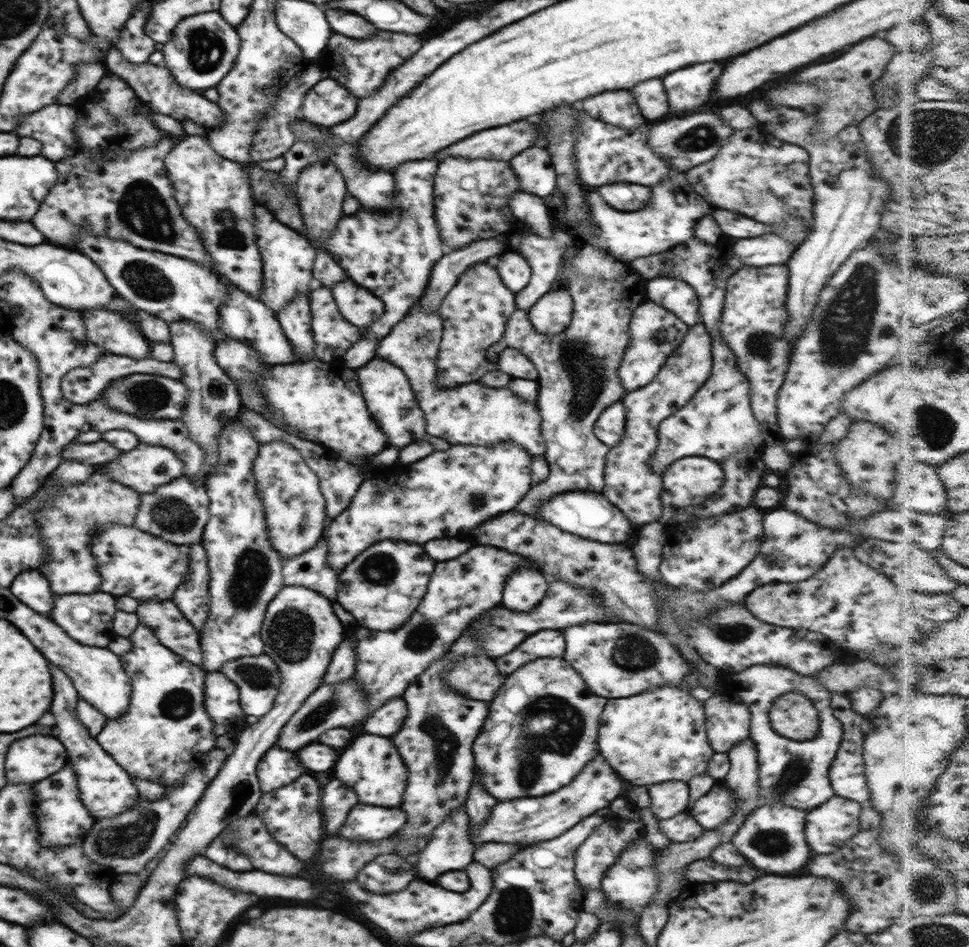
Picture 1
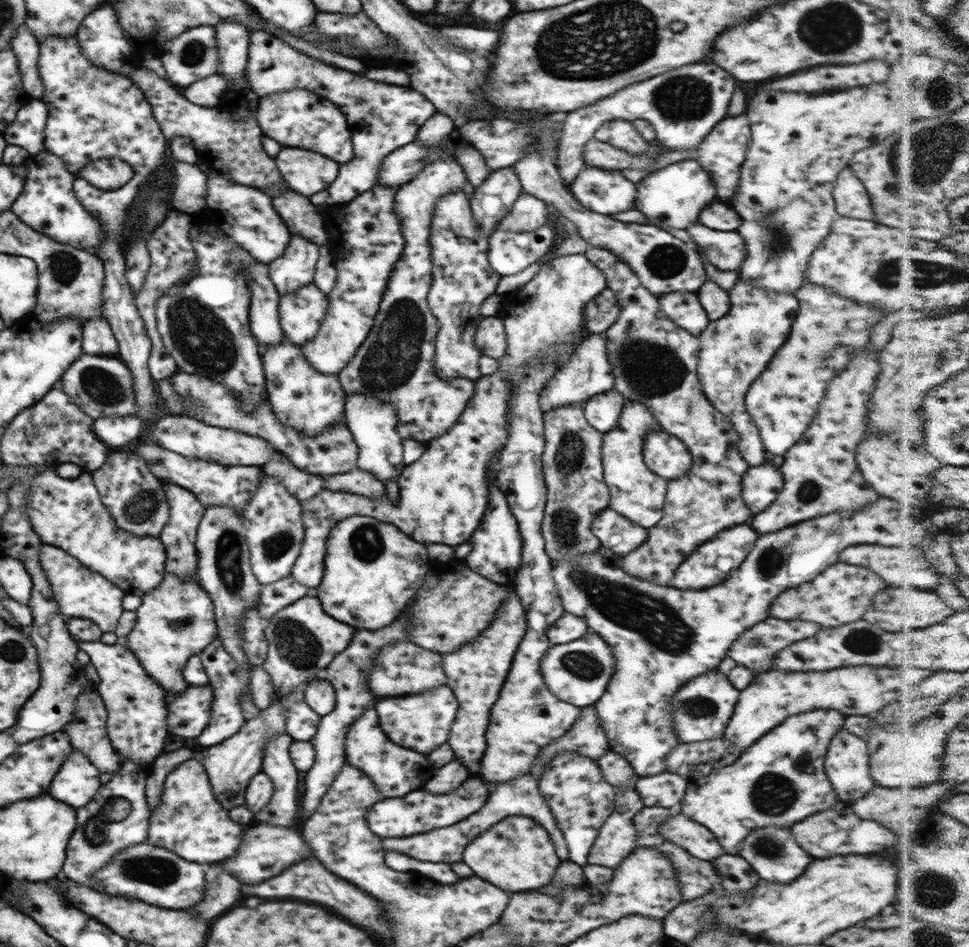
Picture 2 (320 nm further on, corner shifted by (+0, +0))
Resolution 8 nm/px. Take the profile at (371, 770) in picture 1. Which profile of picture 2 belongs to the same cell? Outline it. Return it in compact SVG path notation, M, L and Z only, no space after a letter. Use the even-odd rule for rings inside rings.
M375 708L364 710L364 714L349 726L345 736L345 755L348 763L372 779L384 798L398 798L424 788L436 771L428 756L394 744L386 736L380 728Z

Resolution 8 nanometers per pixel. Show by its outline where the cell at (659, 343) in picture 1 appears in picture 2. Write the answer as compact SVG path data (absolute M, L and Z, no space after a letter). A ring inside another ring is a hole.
M587 333L569 361L561 364L558 372L548 379L540 392L539 406L543 413L548 413L560 407L584 404L592 396L614 388L614 375L611 373L611 364L607 355L607 334Z

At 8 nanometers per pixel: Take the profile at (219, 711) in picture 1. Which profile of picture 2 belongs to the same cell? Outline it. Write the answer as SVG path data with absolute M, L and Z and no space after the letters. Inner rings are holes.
M194 686L181 690L170 702L167 703L167 729L170 735L183 739L197 737L209 721L213 692L211 686Z

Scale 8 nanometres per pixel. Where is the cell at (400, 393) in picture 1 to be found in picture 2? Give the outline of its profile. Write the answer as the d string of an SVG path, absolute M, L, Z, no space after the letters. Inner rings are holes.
M348 395L345 399L343 418L358 445L357 469L380 478L385 485L389 483L389 480L397 478L403 472L405 465L403 462L404 440L398 435L398 427L396 427L398 422L396 407L392 403L382 403L380 399L371 398L371 396Z

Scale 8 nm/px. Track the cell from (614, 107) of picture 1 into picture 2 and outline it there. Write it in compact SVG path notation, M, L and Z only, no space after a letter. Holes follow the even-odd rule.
M612 120L604 122L593 136L600 142L605 142L624 150L628 154L642 154L648 152L651 143L642 138L642 135L634 128L632 121Z

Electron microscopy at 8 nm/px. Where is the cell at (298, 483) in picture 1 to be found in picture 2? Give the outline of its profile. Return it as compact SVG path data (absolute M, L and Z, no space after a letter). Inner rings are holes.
M262 472L263 481L243 509L245 540L249 548L250 566L261 585L267 585L291 575L304 542L303 506L277 478Z

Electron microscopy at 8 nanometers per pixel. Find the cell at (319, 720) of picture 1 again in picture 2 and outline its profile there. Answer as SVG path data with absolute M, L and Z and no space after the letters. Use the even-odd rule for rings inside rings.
M274 701L263 709L252 720L246 721L240 732L209 748L197 747L192 758L196 759L206 769L215 799L226 809L236 808L245 804L245 792L250 779L262 770L264 747L269 737L276 733L285 733L287 707Z

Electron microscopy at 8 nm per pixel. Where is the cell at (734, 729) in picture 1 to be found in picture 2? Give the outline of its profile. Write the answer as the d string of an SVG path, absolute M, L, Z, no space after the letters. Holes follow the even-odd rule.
M717 670L686 681L671 698L672 724L680 743L711 741L723 736L739 697L738 690Z

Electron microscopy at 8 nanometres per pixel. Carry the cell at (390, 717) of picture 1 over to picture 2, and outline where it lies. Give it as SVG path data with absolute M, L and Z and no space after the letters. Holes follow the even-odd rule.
M448 685L437 686L418 694L379 698L374 705L380 728L386 736L394 744L425 756L447 742L459 707L457 698Z

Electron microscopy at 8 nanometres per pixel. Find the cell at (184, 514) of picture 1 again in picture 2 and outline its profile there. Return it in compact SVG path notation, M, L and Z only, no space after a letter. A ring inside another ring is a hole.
M111 449L106 462L91 474L102 504L112 515L116 526L136 537L160 537L169 517L169 504L163 484L148 470L138 453Z

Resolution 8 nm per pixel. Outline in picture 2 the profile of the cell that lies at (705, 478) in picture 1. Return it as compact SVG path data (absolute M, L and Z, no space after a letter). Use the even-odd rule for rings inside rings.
M650 432L643 444L644 463L653 474L669 480L686 476L692 468L687 446L664 432Z

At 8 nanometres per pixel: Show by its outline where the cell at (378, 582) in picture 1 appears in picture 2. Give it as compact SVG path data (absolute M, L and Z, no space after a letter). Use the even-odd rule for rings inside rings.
M371 516L338 521L330 536L322 582L316 596L326 614L355 629L380 630L392 623L413 599L428 570L428 550L395 528Z

